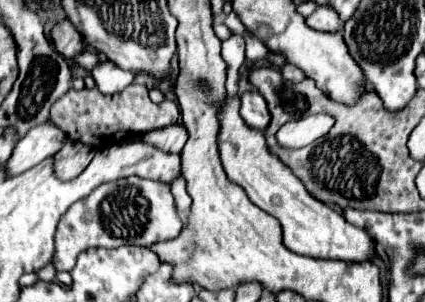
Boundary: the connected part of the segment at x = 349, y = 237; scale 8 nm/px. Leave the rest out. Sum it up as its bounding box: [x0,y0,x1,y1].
[219,97,377,263]

